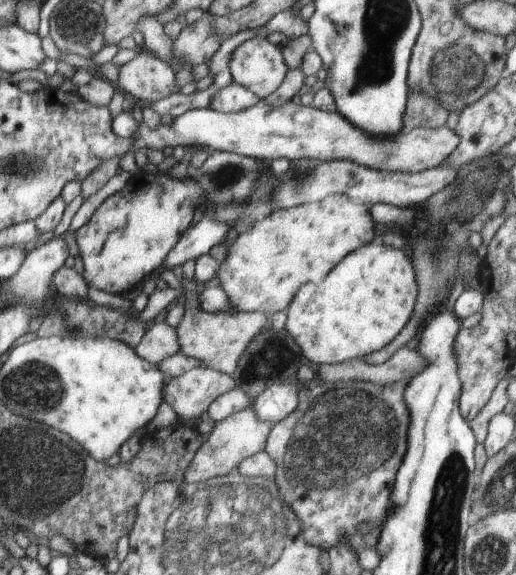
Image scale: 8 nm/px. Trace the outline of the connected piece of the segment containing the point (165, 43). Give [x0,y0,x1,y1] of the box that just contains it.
[137,17,174,63]

